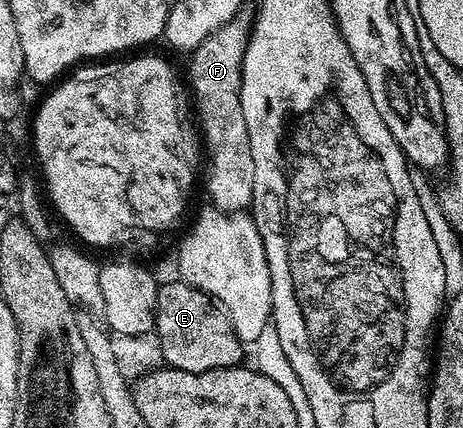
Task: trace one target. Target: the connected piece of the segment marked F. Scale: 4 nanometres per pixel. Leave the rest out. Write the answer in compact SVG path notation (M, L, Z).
M236 17L232 21L228 21L220 29L216 29L216 33L212 33L207 39L200 44L197 49L189 56L190 59L190 87L194 90L194 107L198 110L198 123L202 126L202 139L206 142L206 159L210 162L210 172L206 175L206 191L210 194L209 202L217 207L220 211L228 211L231 213L242 213L247 210L255 202L254 194L254 166L252 165L252 145L248 145L248 129L244 125L244 113L240 109L240 81L242 80L242 62L244 61L244 53L246 52L246 41L250 38L250 28L252 26L249 18Z

